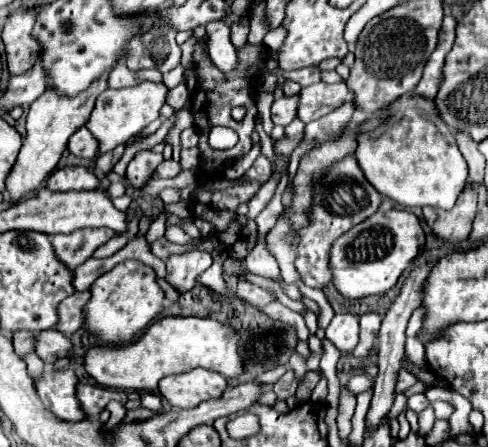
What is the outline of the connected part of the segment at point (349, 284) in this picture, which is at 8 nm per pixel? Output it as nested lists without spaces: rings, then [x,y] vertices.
[[[404,209],[376,211],[372,217],[358,223],[332,243],[328,261],[332,271],[332,285],[346,299],[386,293],[396,285],[400,275],[412,265],[412,261],[422,249],[424,231],[416,215]]]

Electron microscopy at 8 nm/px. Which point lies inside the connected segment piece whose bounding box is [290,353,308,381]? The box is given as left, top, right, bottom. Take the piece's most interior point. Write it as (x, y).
(298, 364)

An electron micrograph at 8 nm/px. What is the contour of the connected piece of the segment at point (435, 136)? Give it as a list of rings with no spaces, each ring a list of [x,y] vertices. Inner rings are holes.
[[[400,97],[392,103],[388,121],[360,137],[356,159],[368,183],[402,207],[428,205],[448,211],[468,185],[468,167],[454,135],[436,115],[434,103],[422,97]]]

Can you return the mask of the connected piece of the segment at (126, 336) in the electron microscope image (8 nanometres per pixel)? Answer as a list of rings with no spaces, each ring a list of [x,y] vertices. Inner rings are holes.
[[[124,261],[98,277],[90,287],[90,301],[84,309],[84,327],[96,333],[104,343],[124,343],[138,337],[152,319],[164,309],[164,291],[158,285],[156,271],[140,261]]]

